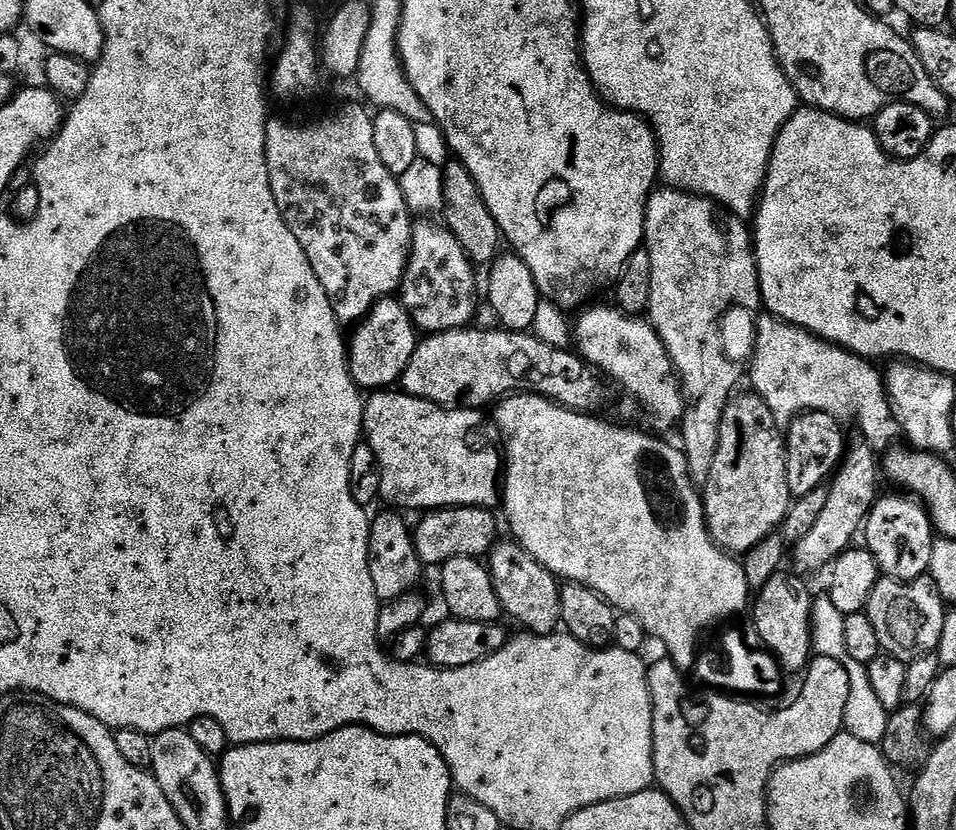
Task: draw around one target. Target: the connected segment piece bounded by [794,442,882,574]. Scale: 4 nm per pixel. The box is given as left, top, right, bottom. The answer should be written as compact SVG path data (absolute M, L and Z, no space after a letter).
M859 442L845 451L839 468L836 469L827 485L828 497L826 506L819 514L817 522L811 527L801 541L794 546L796 552L795 571L800 574L804 572L816 572L819 568L827 569L837 556L853 547L856 531L863 526L871 517L872 508L876 505L878 491L876 487L882 481L882 468L878 463L877 449L871 448L866 442Z

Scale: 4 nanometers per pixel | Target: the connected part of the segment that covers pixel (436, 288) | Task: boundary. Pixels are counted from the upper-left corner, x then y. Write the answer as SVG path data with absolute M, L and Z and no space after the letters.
M416 222L412 225L412 246L404 281L400 284L399 299L412 313L412 321L421 333L435 334L467 328L477 319L477 269L449 228L440 222L430 223L434 222Z

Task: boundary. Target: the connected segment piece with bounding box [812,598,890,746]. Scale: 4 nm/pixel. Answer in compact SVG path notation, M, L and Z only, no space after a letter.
M827 598L817 599L812 605L812 651L817 657L825 656L834 658L834 662L842 662L842 666L846 666L846 674L850 674L850 702L846 702L844 731L854 738L862 738L862 742L883 745L890 712L883 708L881 701L874 694L867 667L854 662L854 658L846 654L844 615L840 613L838 606L834 606L834 602Z

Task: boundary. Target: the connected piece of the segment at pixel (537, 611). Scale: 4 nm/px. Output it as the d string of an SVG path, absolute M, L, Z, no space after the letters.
M515 542L497 543L486 560L492 574L494 590L505 617L517 620L521 629L537 636L553 635L561 627L560 590L561 581L546 570L525 548Z

